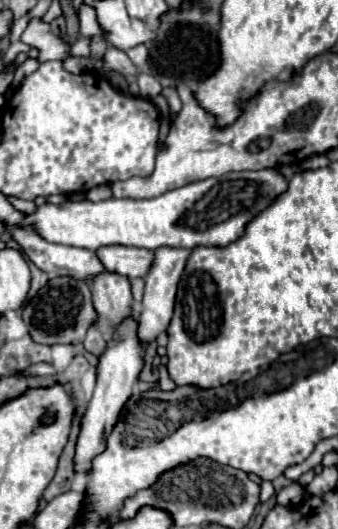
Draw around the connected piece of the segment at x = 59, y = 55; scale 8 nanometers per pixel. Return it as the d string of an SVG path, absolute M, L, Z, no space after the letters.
M34 18L28 28L24 30L24 34L20 36L20 40L28 46L34 46L40 50L38 60L46 62L46 60L64 60L68 58L68 44L62 42L58 36L54 36L50 32L50 26L46 22L42 22L40 18Z

